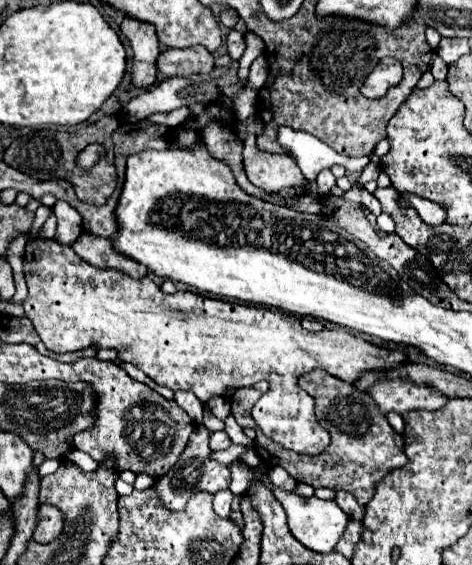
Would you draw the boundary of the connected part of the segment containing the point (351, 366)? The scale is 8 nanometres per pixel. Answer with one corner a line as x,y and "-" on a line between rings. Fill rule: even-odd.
36,239
26,245
24,275
28,283
28,297
24,301
26,317
32,321
34,329
50,351
68,353
84,349
90,343
100,345
100,349
114,347
122,361
142,369
158,385
170,387
172,391
192,391
202,403
218,395
230,397
236,389
250,387
264,379
270,383
270,391
256,401
252,417
268,439
300,455
320,455
330,443
330,433
316,419
314,399
306,397
306,393
298,387
298,377
302,373
326,369
334,377
354,383
364,371
388,369
406,361
406,355
400,349
390,351
376,347
340,327
322,329
318,333
306,331
296,315
288,315
278,309
246,307
202,297
190,291
168,295
152,281
150,273
146,273
142,279
134,279
118,269
92,267
84,263
68,245
60,245
56,239

